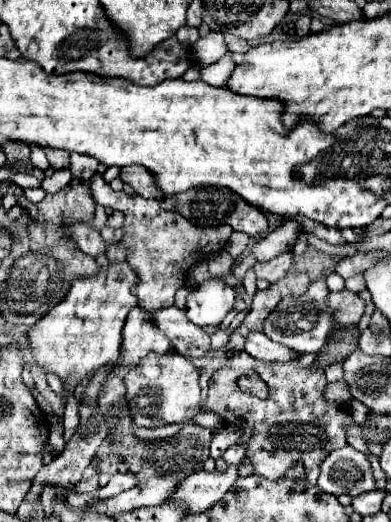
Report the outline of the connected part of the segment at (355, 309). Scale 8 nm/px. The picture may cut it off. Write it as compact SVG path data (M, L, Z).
M347 289L339 293L329 293L329 311L333 311L333 321L337 329L357 327L365 315L365 301Z

